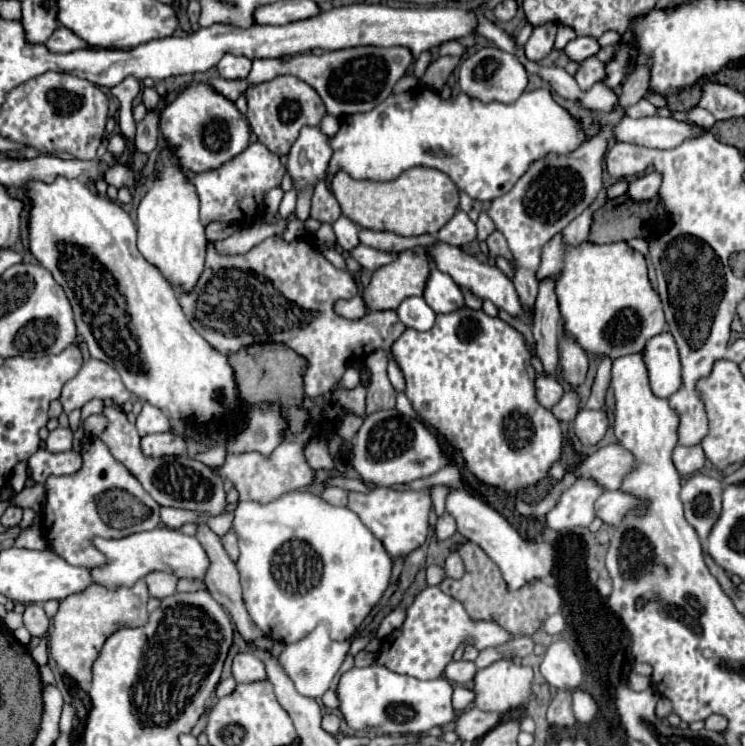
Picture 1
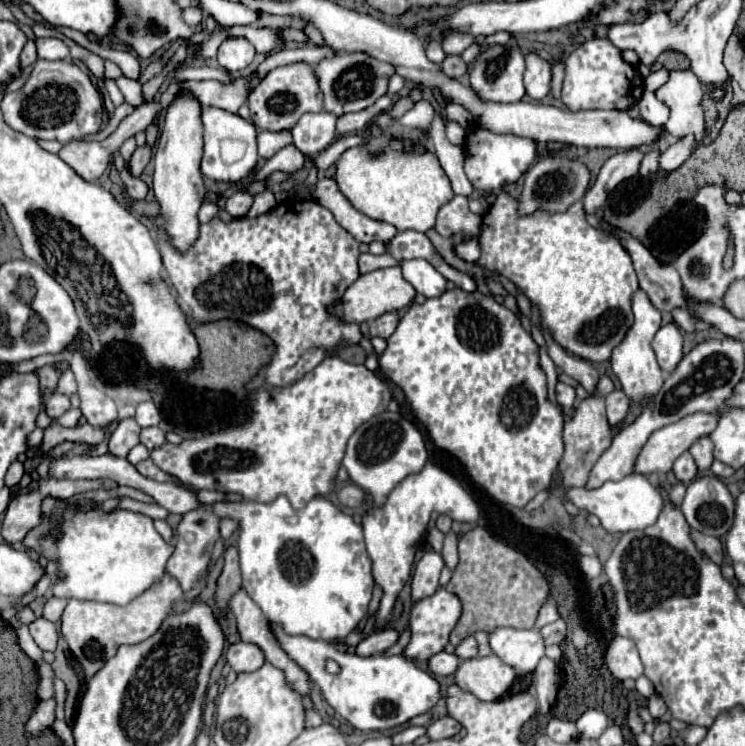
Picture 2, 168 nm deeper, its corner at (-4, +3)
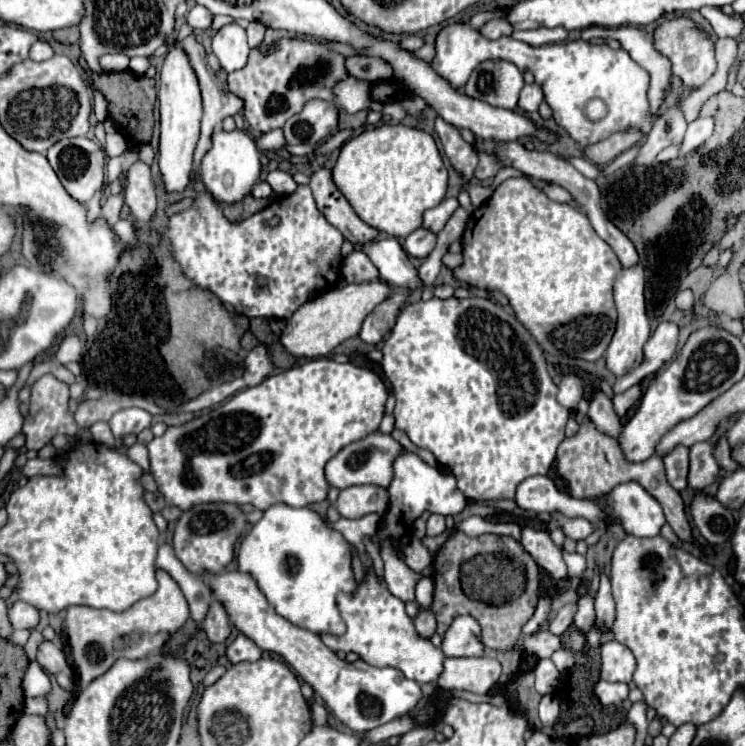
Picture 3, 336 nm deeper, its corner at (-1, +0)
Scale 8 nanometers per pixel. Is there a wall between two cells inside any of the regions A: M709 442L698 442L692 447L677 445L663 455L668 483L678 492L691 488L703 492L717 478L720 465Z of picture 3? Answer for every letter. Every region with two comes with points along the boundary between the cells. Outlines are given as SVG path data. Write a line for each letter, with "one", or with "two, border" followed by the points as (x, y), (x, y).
A: two, border (689, 447), (686, 478), (688, 486)

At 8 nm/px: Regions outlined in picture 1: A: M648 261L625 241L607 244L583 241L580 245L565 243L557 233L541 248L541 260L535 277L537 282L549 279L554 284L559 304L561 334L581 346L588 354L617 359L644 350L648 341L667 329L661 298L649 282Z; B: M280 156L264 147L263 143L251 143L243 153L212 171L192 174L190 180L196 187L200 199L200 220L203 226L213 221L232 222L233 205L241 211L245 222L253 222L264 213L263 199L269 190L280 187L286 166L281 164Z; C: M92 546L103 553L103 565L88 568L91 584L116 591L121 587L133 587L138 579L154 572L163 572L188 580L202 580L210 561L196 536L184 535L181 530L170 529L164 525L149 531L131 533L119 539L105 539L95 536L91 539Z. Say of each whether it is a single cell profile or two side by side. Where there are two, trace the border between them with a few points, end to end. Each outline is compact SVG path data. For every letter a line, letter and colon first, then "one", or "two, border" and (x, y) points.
A: one
B: one
C: one

